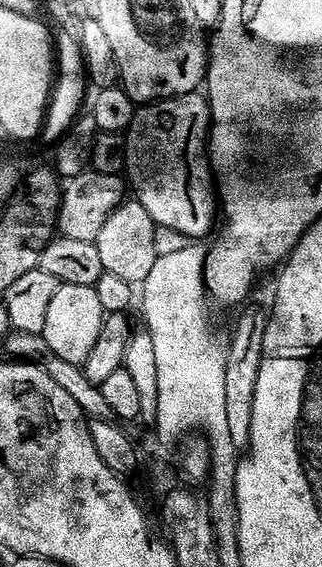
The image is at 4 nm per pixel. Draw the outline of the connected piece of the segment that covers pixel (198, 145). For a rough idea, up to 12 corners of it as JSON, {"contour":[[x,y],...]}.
{"contour":[[146,103],[126,130],[133,196],[155,226],[216,225],[210,104]]}

